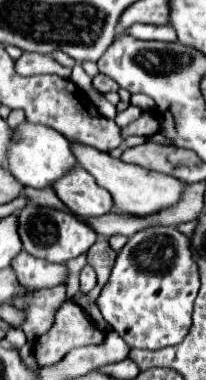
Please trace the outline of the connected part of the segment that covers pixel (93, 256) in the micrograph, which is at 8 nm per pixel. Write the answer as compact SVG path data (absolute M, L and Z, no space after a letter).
M98 238L92 244L92 248L88 250L88 264L96 270L96 278L98 278L96 286L90 292L90 300L92 302L98 298L100 290L108 282L108 276L110 276L110 270L114 266L114 260L116 260L116 252L110 248L110 244L108 244L106 238Z

